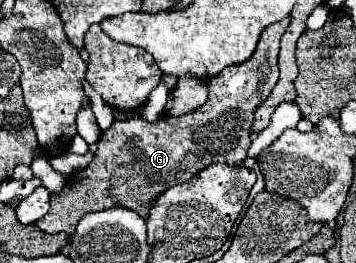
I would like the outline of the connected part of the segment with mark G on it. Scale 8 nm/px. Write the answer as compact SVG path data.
M289 17L269 25L255 49L255 53L239 65L229 65L221 73L209 79L209 99L205 101L203 107L185 113L183 117L163 117L157 123L149 123L143 117L129 117L115 121L107 131L103 131L101 139L97 141L97 153L91 161L91 165L83 171L71 173L71 177L65 181L65 187L61 193L51 195L51 207L49 213L37 221L37 227L45 233L75 233L77 221L91 213L91 211L101 211L109 207L127 207L137 211L143 219L149 217L149 207L155 197L159 197L165 189L179 185L183 181L189 181L193 175L197 175L203 167L209 167L213 163L227 163L227 165L241 165L243 159L247 157L247 149L251 145L251 121L253 113L259 107L259 103L271 93L271 89L277 83L279 77L279 67L277 67L277 55L279 55L279 39L289 27Z

